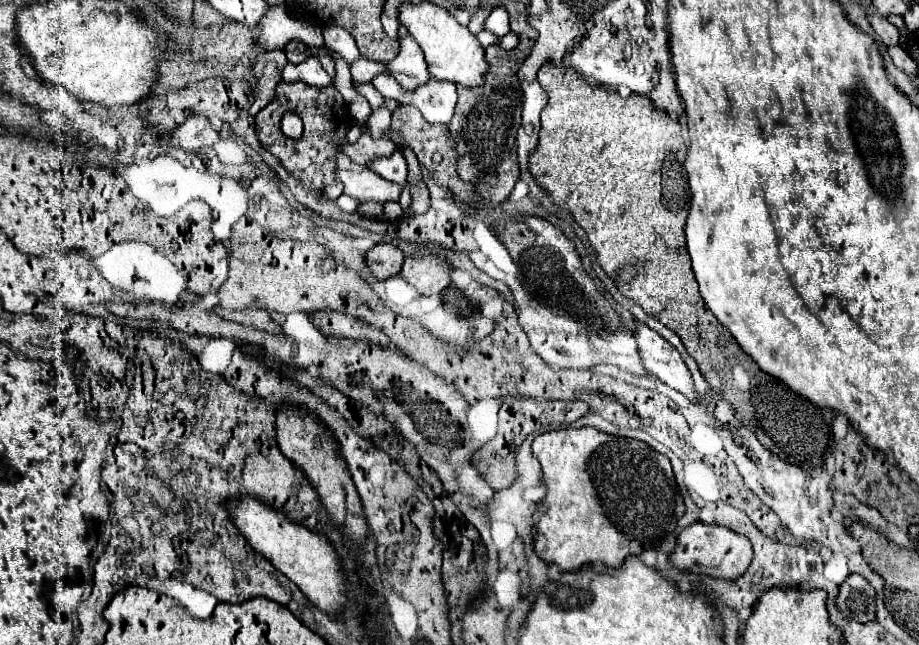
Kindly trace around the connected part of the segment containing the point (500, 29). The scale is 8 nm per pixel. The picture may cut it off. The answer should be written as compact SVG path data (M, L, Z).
M497 6L485 20L485 30L489 30L495 36L505 36L509 32L509 14L505 8Z

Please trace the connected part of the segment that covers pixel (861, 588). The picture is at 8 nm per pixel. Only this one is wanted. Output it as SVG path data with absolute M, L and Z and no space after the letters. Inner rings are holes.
M853 574L839 586L837 608L847 620L867 624L875 620L875 590L865 578Z

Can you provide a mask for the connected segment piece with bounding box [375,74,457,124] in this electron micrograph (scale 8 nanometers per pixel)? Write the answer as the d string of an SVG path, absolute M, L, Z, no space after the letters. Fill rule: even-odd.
M387 74L385 82L381 84L375 82L375 88L385 94L395 94L395 102L399 104L407 104L407 102L413 104L423 114L423 118L429 120L431 124L449 124L457 102L455 84L445 80L429 80L427 84L423 84L421 88L415 88L413 92L407 92L405 96L401 86Z

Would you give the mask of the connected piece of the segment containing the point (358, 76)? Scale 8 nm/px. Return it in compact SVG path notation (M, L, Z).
M359 58L357 62L351 64L351 76L355 84L363 84L363 82L371 82L373 76L383 74L385 66L381 62L371 62L367 58Z

